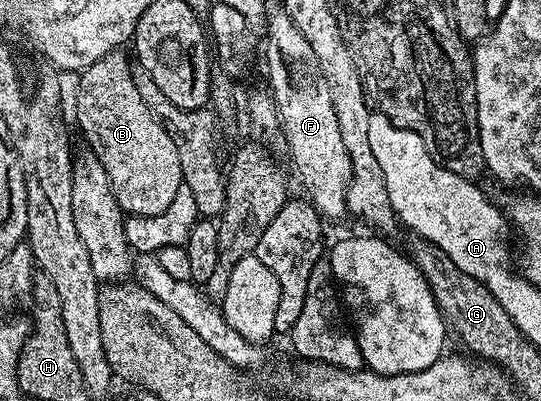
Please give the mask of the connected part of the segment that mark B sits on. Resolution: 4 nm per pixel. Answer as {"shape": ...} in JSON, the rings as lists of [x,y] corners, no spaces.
{"shape":[[[116,51],[97,59],[97,63],[93,63],[88,69],[82,70],[77,77],[79,90],[75,93],[75,117],[79,120],[79,129],[83,132],[84,139],[87,140],[84,141],[86,148],[92,149],[97,155],[101,167],[105,167],[105,175],[109,175],[113,195],[117,195],[117,203],[123,208],[124,214],[132,217],[148,217],[149,215],[161,215],[161,211],[165,211],[165,207],[169,207],[169,203],[173,203],[173,198],[177,196],[177,191],[183,186],[183,176],[181,175],[181,159],[177,155],[177,147],[170,135],[165,131],[163,124],[155,120],[154,115],[151,113],[151,108],[145,103],[145,99],[141,99],[141,95],[133,83],[132,68],[132,62],[127,62],[127,57],[123,54],[123,51]]]}

